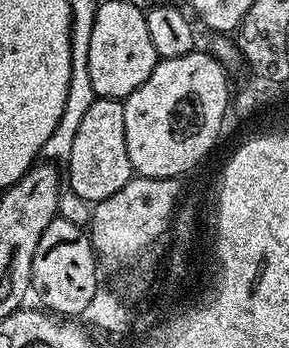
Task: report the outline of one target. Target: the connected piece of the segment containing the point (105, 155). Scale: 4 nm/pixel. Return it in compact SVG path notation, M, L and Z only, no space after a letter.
M95 97L92 108L80 120L80 129L72 139L72 152L64 159L64 178L68 183L69 193L75 194L80 200L91 204L100 200L108 200L112 192L120 192L124 184L132 177L130 161L128 160L128 140L124 140L124 108L116 98Z

